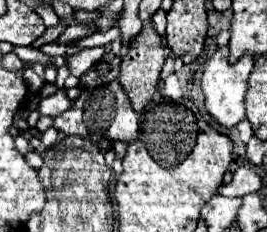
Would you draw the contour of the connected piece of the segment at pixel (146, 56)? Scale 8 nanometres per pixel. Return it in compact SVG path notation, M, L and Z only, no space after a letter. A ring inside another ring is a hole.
M149 22L143 26L139 36L131 40L119 72L119 82L127 90L127 96L137 112L141 112L153 100L163 62L163 40L153 28L153 22Z

